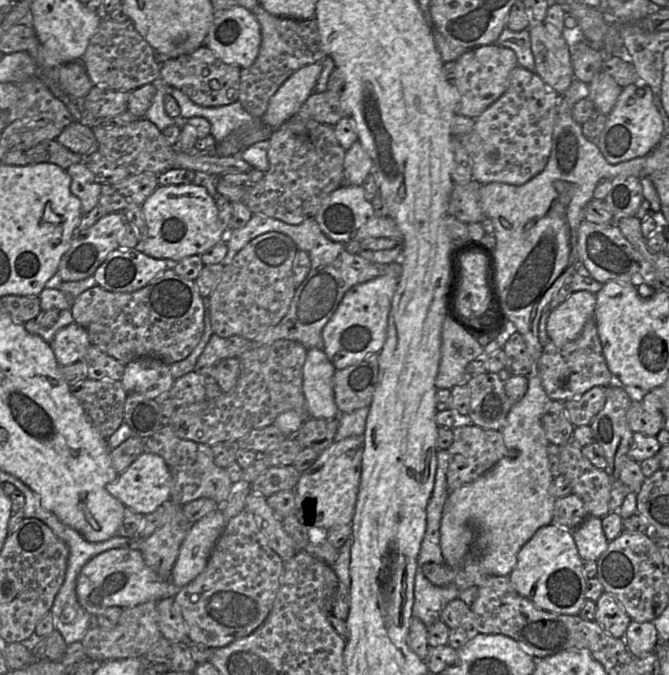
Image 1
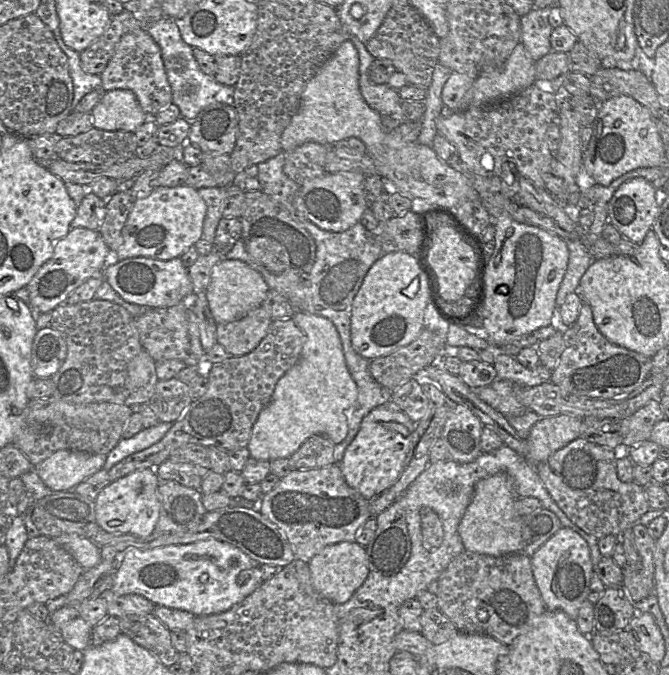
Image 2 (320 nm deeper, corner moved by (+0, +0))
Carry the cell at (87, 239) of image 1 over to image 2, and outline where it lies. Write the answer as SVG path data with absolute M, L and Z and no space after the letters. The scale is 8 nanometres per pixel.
M73 228L55 246L52 257L45 262L26 286L30 296L30 307L36 313L52 312L66 304L70 294L92 277L104 274L110 248L99 230Z

